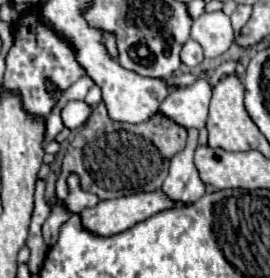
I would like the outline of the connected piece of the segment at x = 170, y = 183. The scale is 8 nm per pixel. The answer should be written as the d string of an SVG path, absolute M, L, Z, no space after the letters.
M191 128L187 130L187 146L183 152L179 152L171 160L169 176L163 182L163 192L173 202L191 204L199 200L205 194L205 184L199 178L199 172L195 168L194 153L198 145L199 130Z

